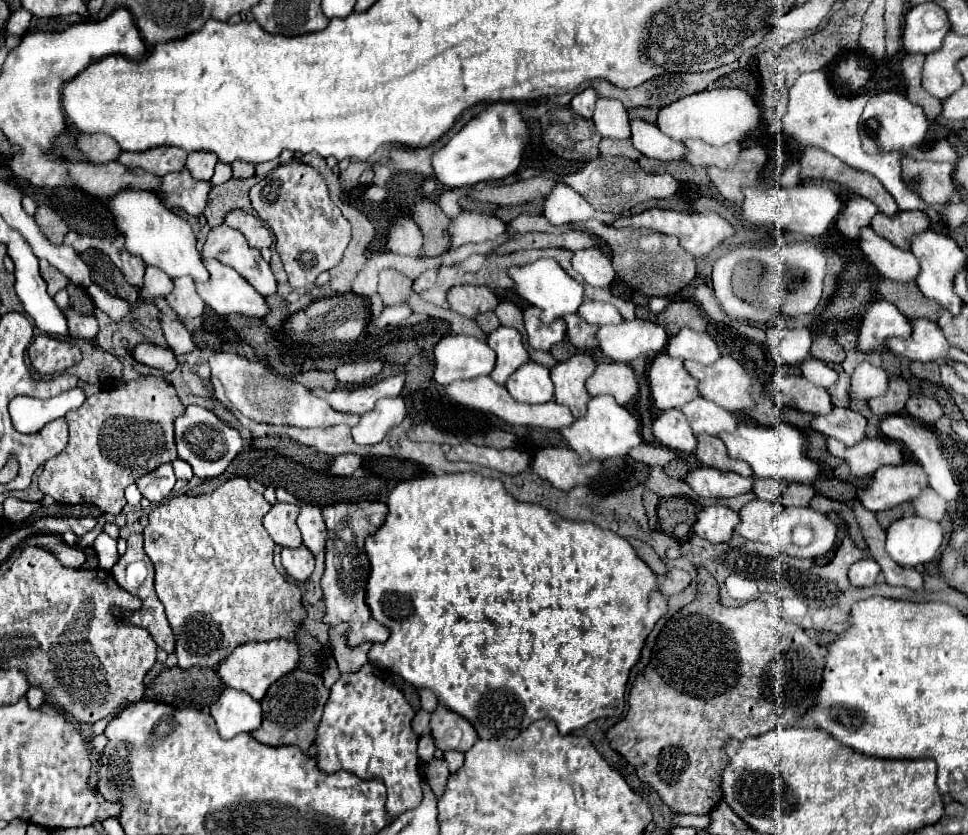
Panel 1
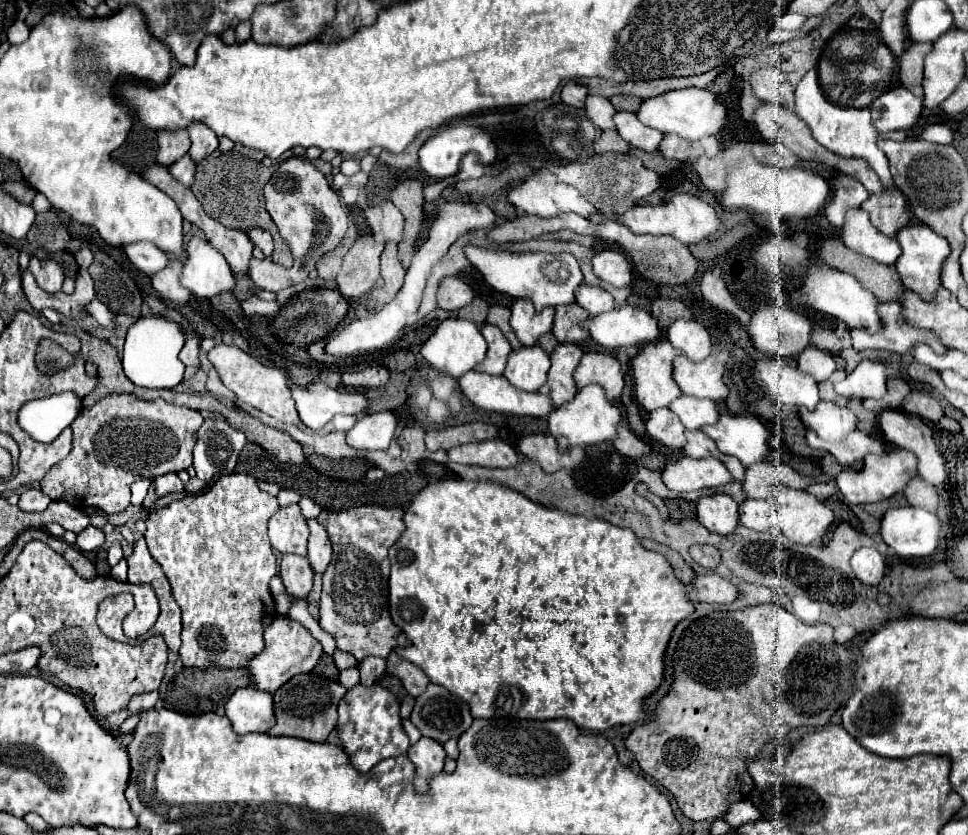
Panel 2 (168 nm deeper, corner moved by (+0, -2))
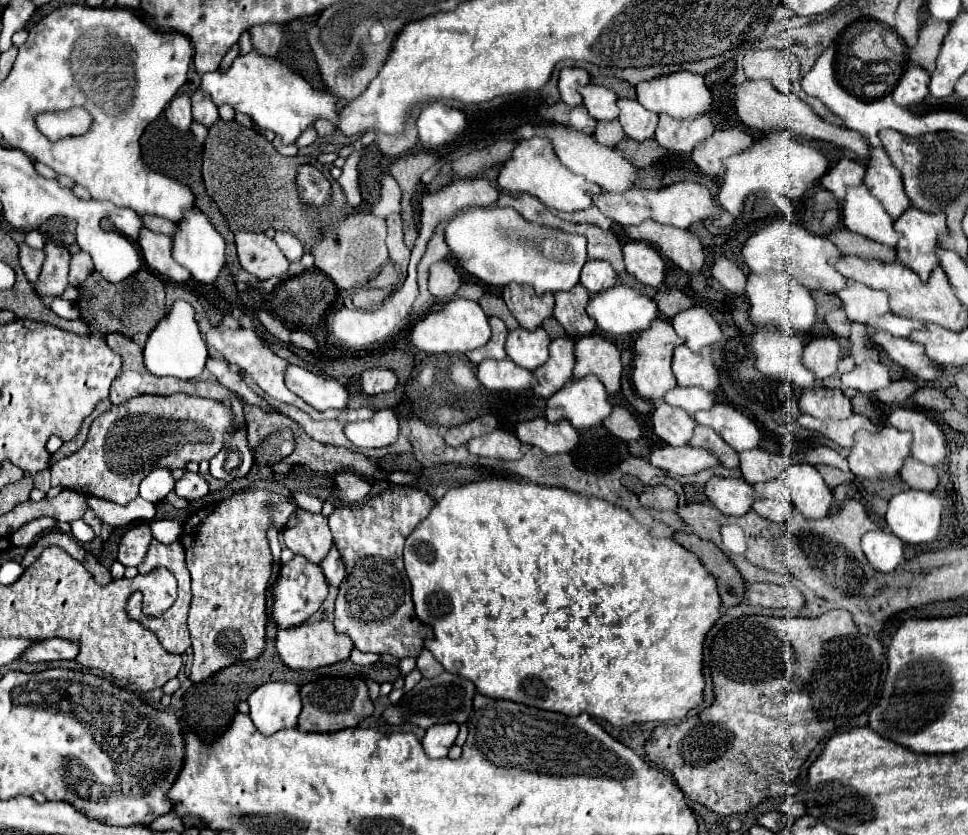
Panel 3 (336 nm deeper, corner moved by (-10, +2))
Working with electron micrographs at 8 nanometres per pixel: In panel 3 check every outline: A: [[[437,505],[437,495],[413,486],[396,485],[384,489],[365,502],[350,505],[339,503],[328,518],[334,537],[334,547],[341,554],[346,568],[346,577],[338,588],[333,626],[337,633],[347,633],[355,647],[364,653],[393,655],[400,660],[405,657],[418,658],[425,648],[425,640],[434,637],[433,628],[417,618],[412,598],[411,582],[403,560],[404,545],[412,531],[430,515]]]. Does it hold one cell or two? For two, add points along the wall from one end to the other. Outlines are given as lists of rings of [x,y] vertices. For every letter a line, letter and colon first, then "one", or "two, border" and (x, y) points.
A: one

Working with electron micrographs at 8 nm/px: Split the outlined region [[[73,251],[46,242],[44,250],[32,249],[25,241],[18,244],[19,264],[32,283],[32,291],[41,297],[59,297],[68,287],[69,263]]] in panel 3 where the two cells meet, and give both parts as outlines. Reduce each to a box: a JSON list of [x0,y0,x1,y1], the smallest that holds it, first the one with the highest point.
[[18,241,45,284],[32,242,73,297]]

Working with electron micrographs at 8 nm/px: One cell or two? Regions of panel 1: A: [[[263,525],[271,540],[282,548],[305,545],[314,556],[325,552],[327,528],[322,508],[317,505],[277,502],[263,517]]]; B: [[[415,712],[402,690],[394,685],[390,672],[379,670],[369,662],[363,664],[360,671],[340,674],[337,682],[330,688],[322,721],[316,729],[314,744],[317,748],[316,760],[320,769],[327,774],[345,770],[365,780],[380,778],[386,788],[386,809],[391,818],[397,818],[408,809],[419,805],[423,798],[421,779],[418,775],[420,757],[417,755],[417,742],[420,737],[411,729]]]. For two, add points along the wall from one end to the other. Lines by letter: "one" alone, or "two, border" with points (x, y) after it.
A: two, border (300, 506), (295, 522), (301, 534), (303, 544)
B: one

